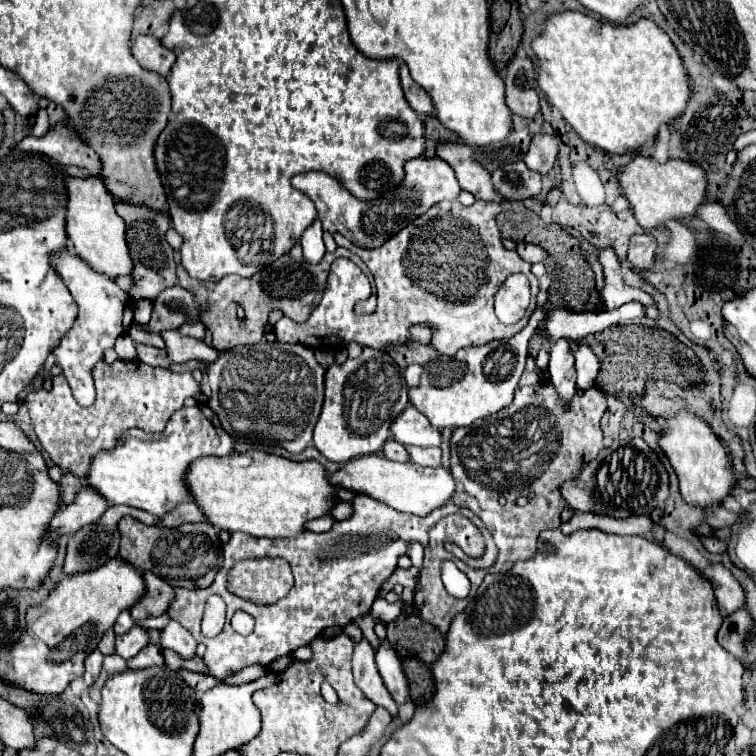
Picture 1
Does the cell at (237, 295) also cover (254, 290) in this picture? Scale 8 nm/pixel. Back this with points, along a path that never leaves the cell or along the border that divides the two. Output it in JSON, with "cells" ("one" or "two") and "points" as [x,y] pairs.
{"cells":"one","points":[[240,298]]}

